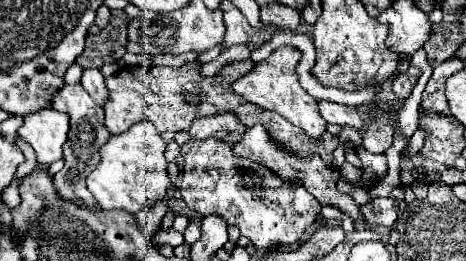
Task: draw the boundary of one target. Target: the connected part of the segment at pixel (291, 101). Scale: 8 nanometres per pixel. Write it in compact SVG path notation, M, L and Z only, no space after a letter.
M279 46L269 56L269 60L257 62L255 68L249 74L245 74L243 78L239 78L235 84L231 84L231 88L239 96L243 96L247 102L253 102L265 110L273 110L273 112L281 114L283 118L287 118L289 122L293 122L295 126L303 128L311 138L319 138L325 132L327 122L319 114L317 100L313 96L309 96L299 84L299 78L295 72L299 58L301 58L301 52L295 46Z

